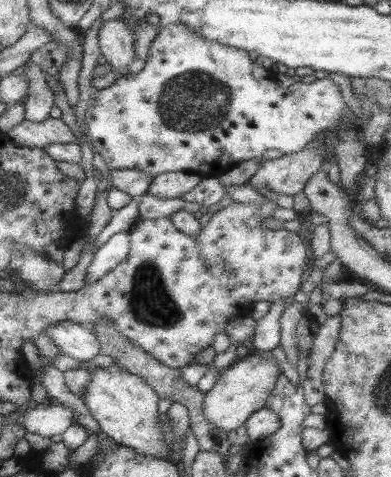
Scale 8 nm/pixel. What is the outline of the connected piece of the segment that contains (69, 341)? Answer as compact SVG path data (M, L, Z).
M62 320L48 324L42 331L54 347L82 363L101 354L98 339L90 333L87 325Z

